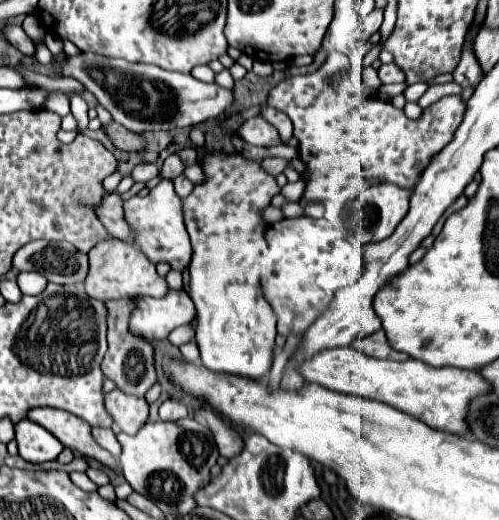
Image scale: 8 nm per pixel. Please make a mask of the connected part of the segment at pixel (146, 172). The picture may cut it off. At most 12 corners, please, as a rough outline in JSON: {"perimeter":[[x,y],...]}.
{"perimeter":[[140,163],[132,171],[134,181],[150,181],[160,171],[154,163]]}

